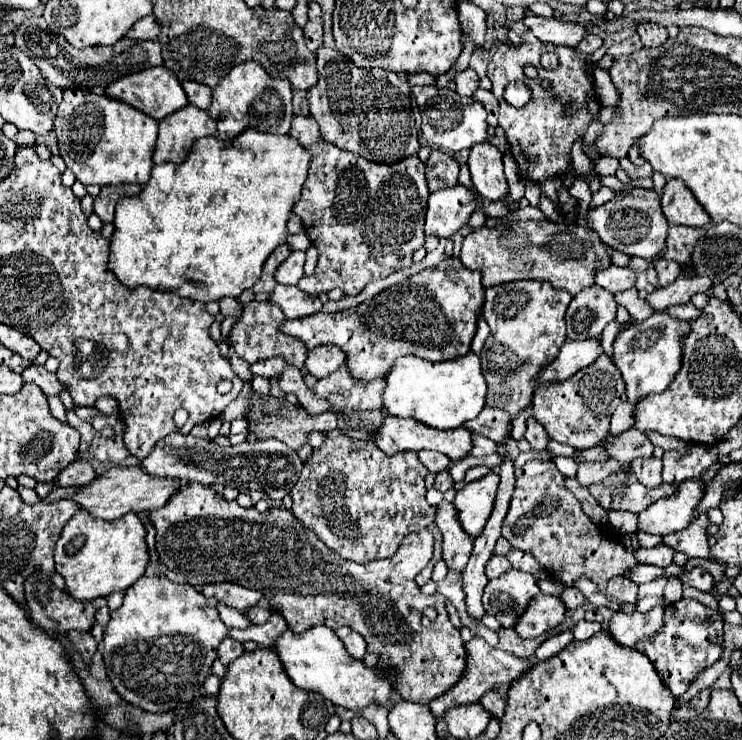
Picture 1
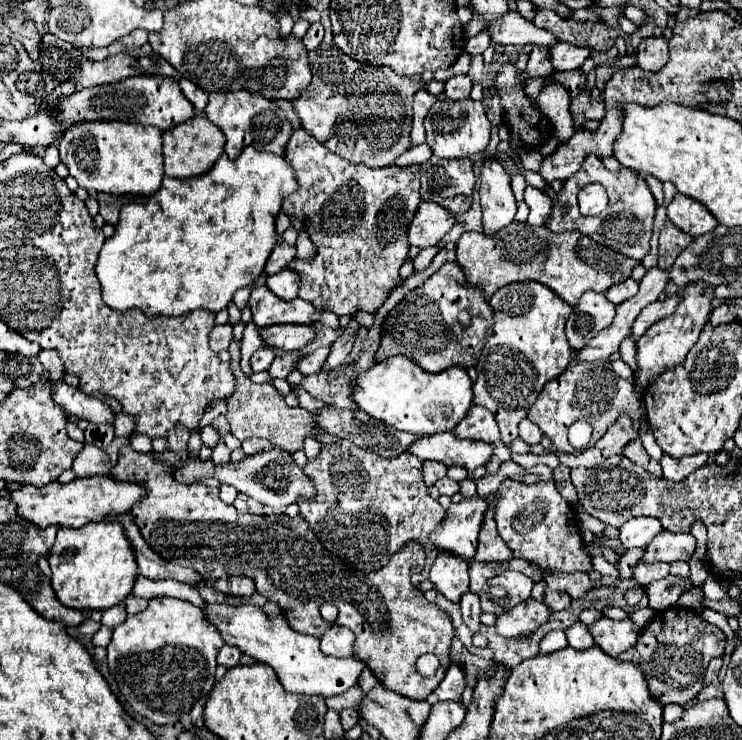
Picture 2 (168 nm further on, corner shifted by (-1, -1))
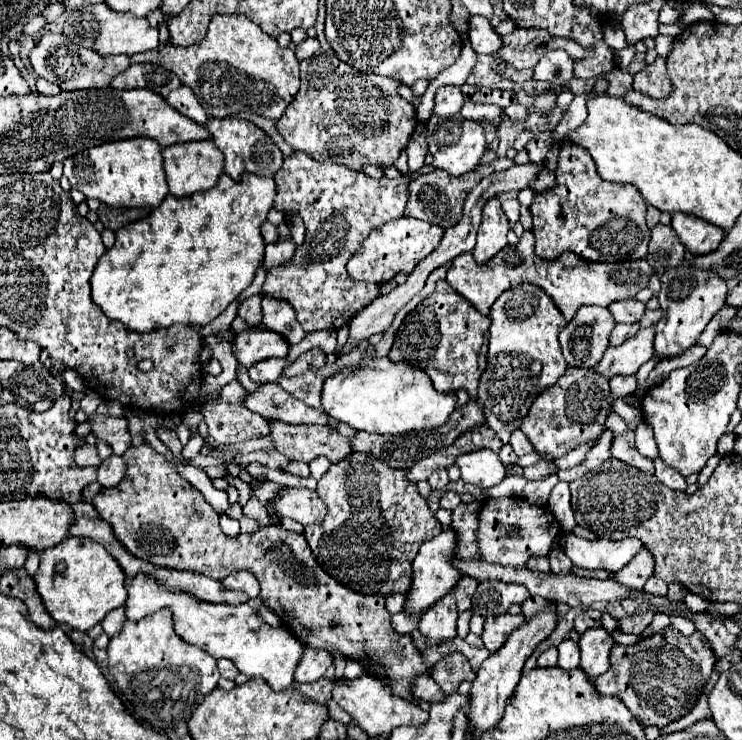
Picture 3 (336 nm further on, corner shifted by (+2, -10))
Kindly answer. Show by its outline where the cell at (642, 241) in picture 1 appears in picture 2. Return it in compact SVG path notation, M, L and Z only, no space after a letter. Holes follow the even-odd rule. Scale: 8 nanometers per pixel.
M588 154L588 158L584 158L580 170L576 174L572 174L572 178L568 178L564 182L564 188L558 192L556 200L552 200L552 214L546 222L546 228L560 234L566 230L578 230L580 234L592 238L594 242L608 246L628 258L634 260L642 260L648 250L650 250L650 236L652 236L652 224L654 224L654 212L656 212L656 202L652 192L648 190L646 180L636 174L634 170L626 170L620 168L618 172L610 172L604 168L602 160L596 158L594 154ZM592 182L600 182L606 192L608 192L608 208L598 214L598 216L582 216L578 212L578 192ZM568 204L568 214L564 216L564 206Z

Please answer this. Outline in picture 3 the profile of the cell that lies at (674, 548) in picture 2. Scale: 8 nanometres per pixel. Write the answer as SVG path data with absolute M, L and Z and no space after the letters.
M641 549L629 563L625 569L617 571L613 575L615 581L627 585L627 587L633 587L633 589L639 589L645 585L645 581L651 577L653 573L653 567L655 567L655 559L653 559L653 553L647 551L647 549Z

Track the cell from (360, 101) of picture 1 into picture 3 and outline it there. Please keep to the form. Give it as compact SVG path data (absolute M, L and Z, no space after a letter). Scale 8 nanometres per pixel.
M333 49L301 61L301 89L297 99L277 121L283 139L295 149L305 151L317 161L331 161L349 169L377 165L393 167L401 147L407 147L417 125L417 113L399 95L401 81L357 71L343 63Z

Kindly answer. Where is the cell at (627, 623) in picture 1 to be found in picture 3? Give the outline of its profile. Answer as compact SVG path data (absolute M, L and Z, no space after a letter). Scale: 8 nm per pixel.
M591 627L579 637L579 649L581 649L581 669L591 675L591 679L603 675L609 669L611 649L615 645L615 639L609 631L603 627Z

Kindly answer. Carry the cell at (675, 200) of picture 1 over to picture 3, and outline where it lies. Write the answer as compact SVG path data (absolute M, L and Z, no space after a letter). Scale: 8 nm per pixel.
M673 213L671 227L691 255L705 255L709 251L715 251L717 243L721 243L725 235L719 227L709 225L705 219L697 219L685 213Z

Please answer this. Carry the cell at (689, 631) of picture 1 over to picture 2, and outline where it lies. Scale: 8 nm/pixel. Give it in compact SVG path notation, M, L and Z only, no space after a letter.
M674 606L674 608L668 608L664 612L660 612L640 634L636 646L632 646L630 650L626 650L624 654L618 656L618 660L630 660L630 662L636 662L640 664L642 668L642 674L648 682L648 692L652 694L652 698L656 698L656 702L660 702L662 706L666 704L678 704L678 706L684 706L686 702L694 700L698 696L698 692L702 690L704 686L704 672L708 668L708 662L712 658L718 658L718 656L724 656L724 646L726 646L726 636L720 628L708 624L700 614L696 614L694 610L690 608L680 608L680 606Z

